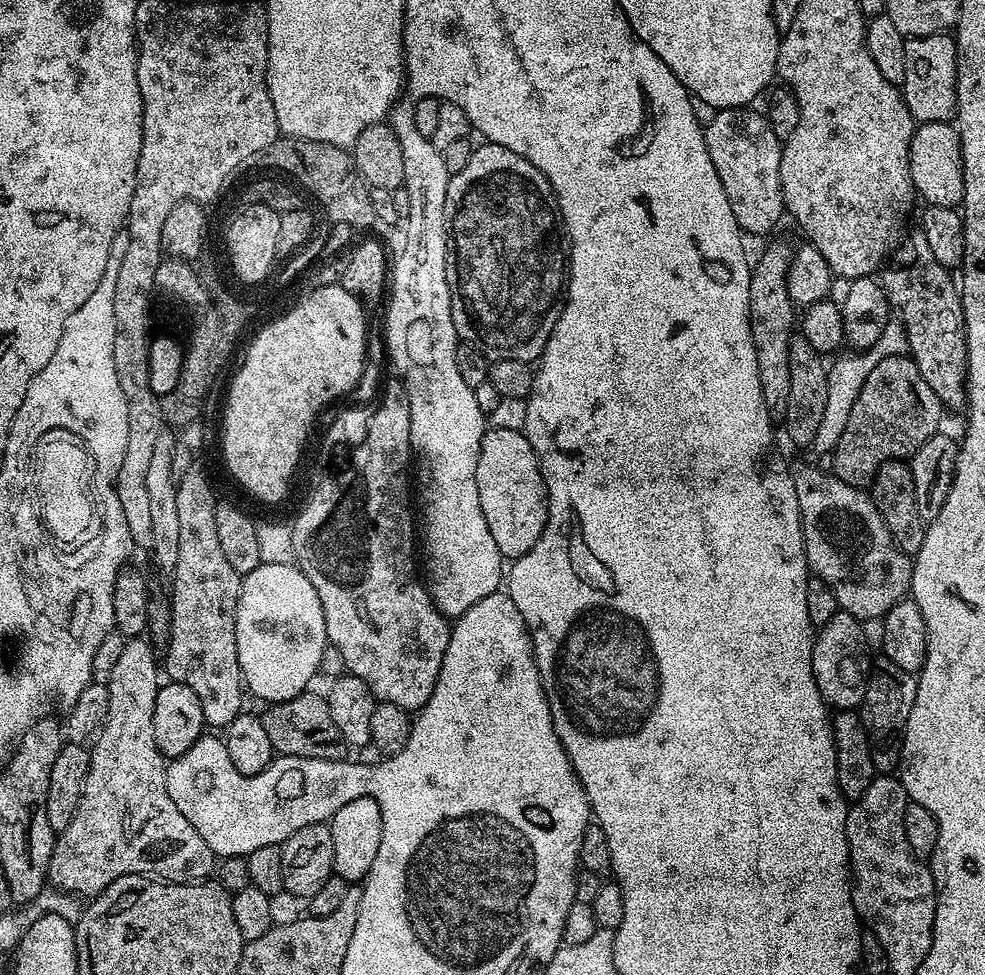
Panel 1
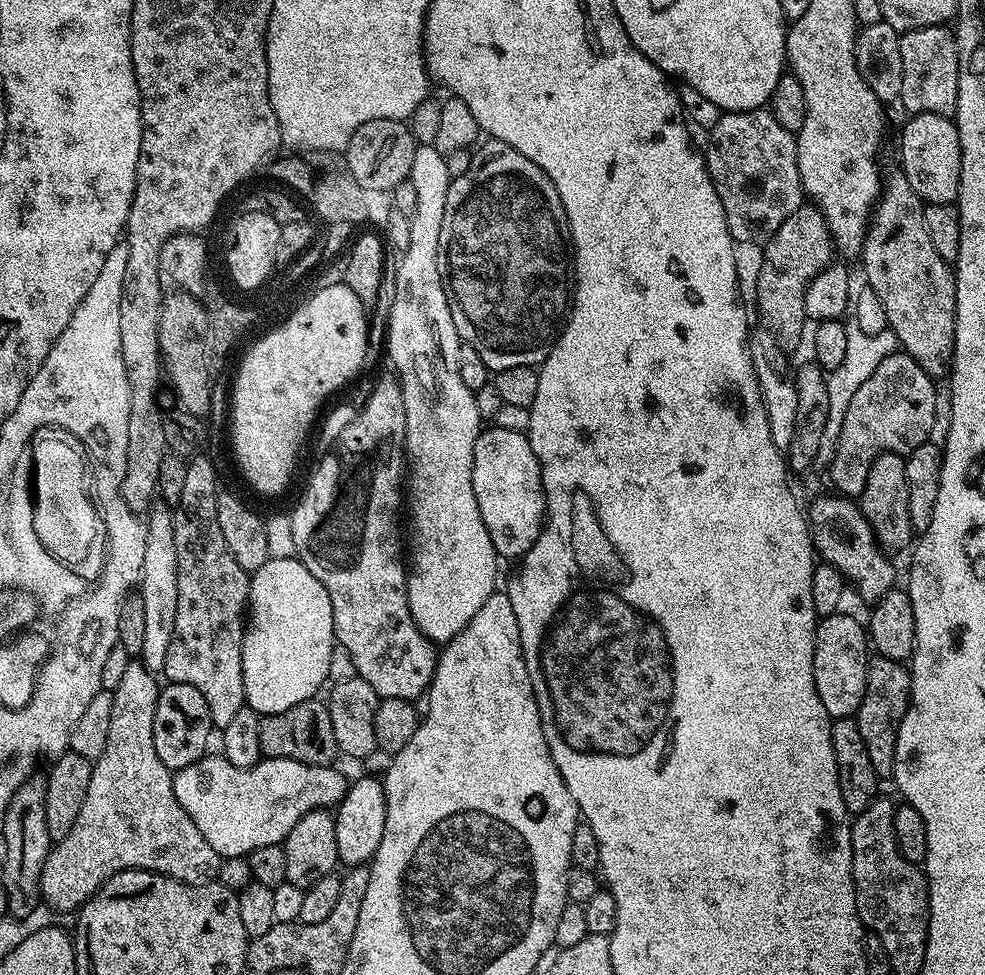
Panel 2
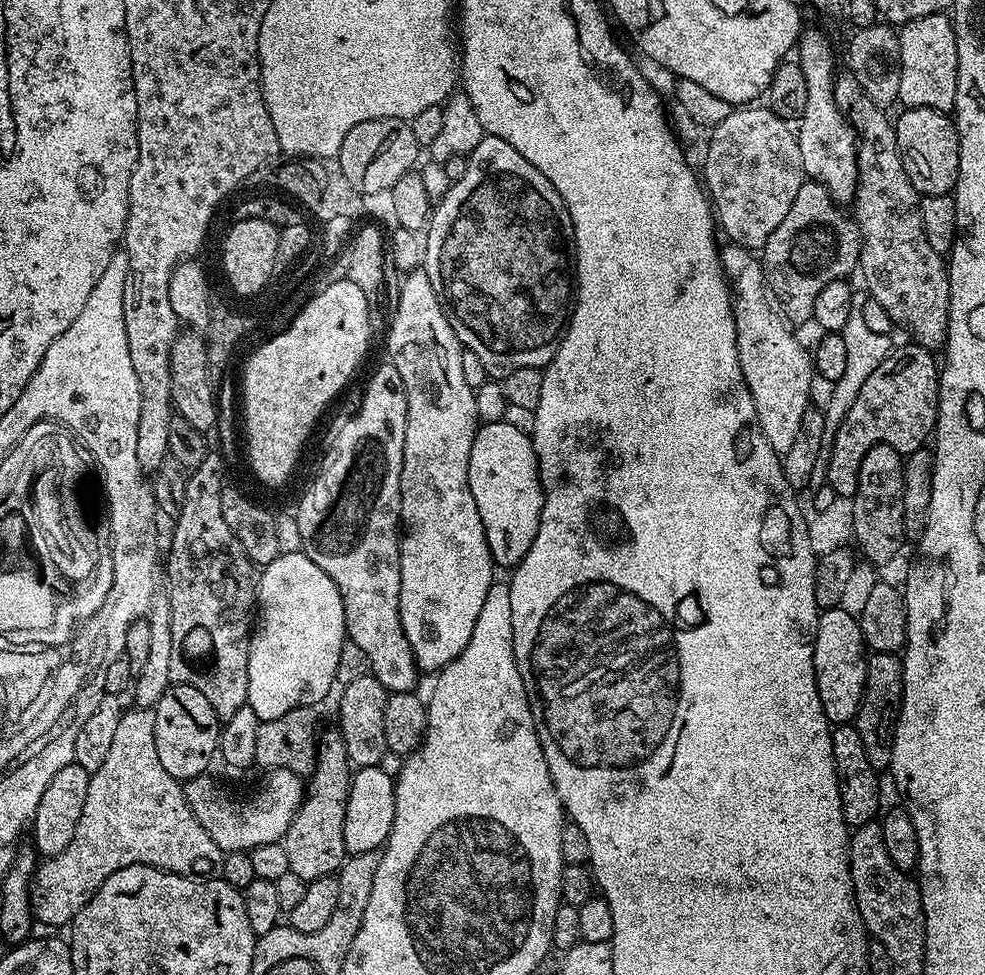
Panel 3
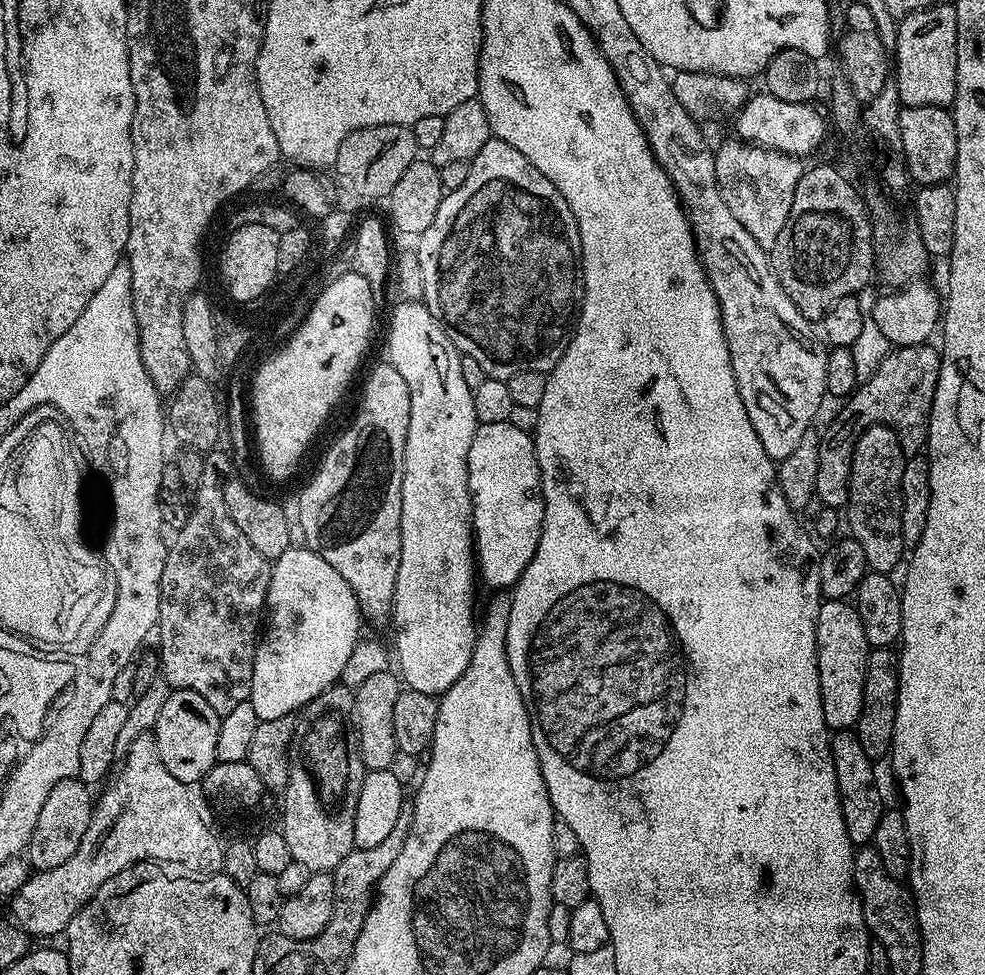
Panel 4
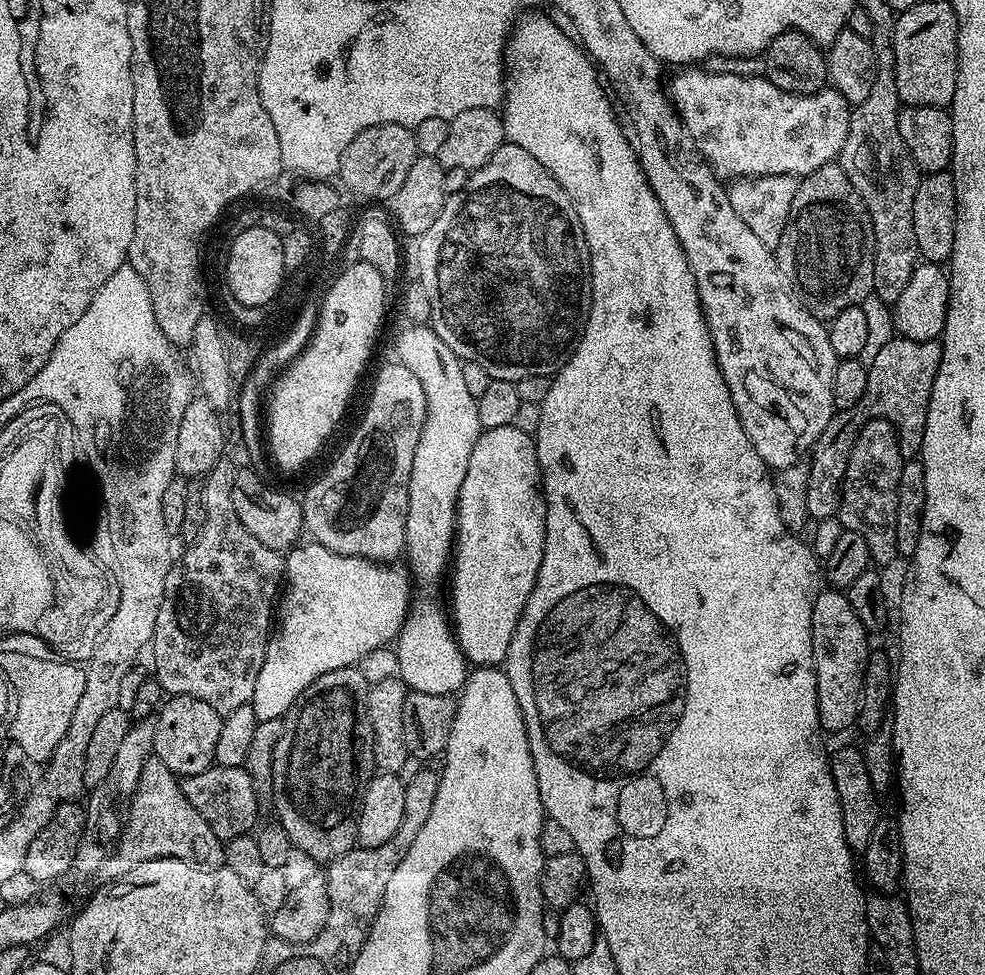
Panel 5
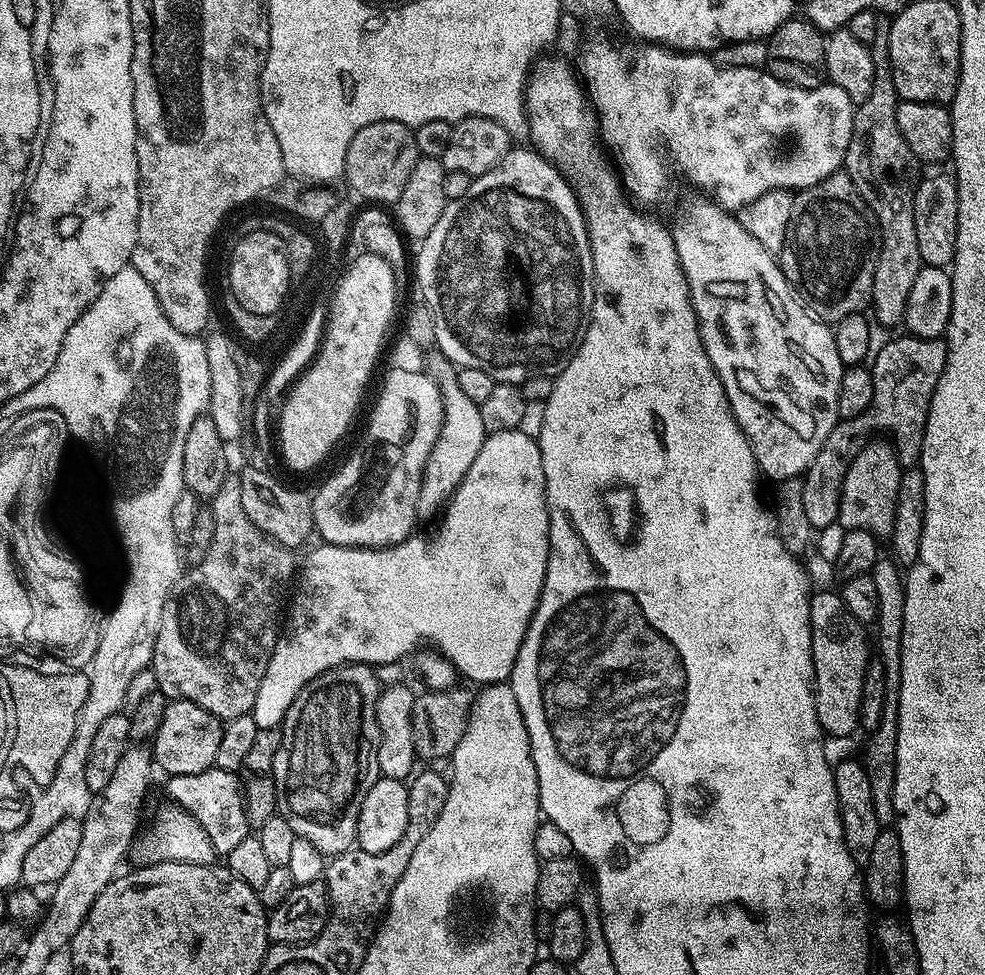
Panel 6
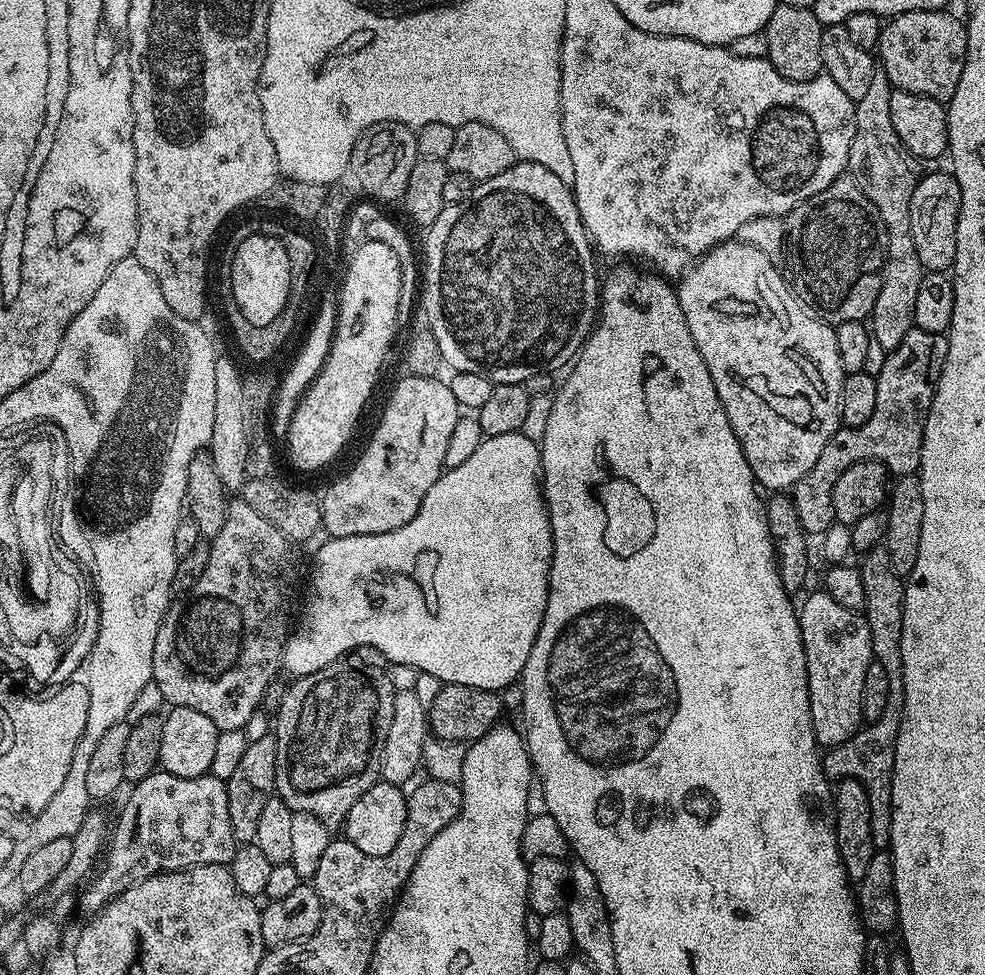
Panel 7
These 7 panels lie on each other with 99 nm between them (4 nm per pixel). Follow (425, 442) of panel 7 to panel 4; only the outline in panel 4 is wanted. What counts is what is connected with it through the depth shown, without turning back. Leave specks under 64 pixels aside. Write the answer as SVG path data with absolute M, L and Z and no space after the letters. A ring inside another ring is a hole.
M381 362L364 380L360 409L352 425L329 446L320 469L300 492L298 521L306 530L308 547L326 558L326 562L330 562L330 566L334 566L334 570L346 578L365 621L387 621L392 615L394 586L402 558L402 458L409 426L410 390L402 374L398 374L392 364Z

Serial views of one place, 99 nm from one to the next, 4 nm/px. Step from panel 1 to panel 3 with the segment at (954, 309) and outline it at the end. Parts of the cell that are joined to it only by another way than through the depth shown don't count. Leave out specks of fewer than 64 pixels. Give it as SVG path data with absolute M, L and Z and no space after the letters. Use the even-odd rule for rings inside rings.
M851 74L837 75L832 82L832 93L840 113L846 117L852 129L856 131L856 157L858 158L858 178L856 179L856 199L854 201L854 219L860 227L860 263L859 275L864 275L864 284L868 287L867 295L886 314L890 314L893 325L909 328L917 345L929 350L943 349L948 342L948 311L950 310L950 282L948 281L948 265L945 257L930 246L926 238L926 230L922 230L922 214L920 213L920 193L914 190L906 170L902 166L902 158L898 150L895 123L890 119L883 107L870 98L866 98L866 90L858 86L858 78Z

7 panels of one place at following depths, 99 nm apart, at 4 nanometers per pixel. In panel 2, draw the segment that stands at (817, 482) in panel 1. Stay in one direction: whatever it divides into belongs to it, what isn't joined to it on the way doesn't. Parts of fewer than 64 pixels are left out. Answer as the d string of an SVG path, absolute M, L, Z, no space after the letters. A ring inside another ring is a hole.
M839 494L824 496L816 500L810 508L810 528L812 543L819 559L834 566L849 585L860 591L860 596L867 602L881 600L887 592L893 591L896 580L896 568L887 560L885 549L881 548L870 522L860 512L859 503Z

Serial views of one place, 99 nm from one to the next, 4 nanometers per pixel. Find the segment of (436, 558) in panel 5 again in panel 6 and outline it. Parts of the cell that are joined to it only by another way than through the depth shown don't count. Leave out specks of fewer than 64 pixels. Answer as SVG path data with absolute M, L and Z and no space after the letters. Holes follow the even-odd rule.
M456 383L448 384L443 389L444 394L444 421L442 430L438 434L438 442L434 442L434 450L426 462L426 470L422 478L422 490L418 494L418 513L421 517L435 517L437 512L447 503L452 491L455 490L462 478L466 478L466 470L470 470L470 462L478 458L478 450L482 450L485 438L482 426L482 414L479 404L470 402L462 390L458 390Z

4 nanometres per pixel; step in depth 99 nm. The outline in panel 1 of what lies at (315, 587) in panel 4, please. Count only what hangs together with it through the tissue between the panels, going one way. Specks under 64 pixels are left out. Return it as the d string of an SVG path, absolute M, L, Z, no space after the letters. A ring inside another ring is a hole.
M295 563L288 565L259 564L240 581L240 597L236 607L236 645L240 674L247 691L268 704L277 704L294 698L305 691L320 672L320 662L328 644L326 622L322 614L322 602L318 602L318 590L310 586L310 578Z

